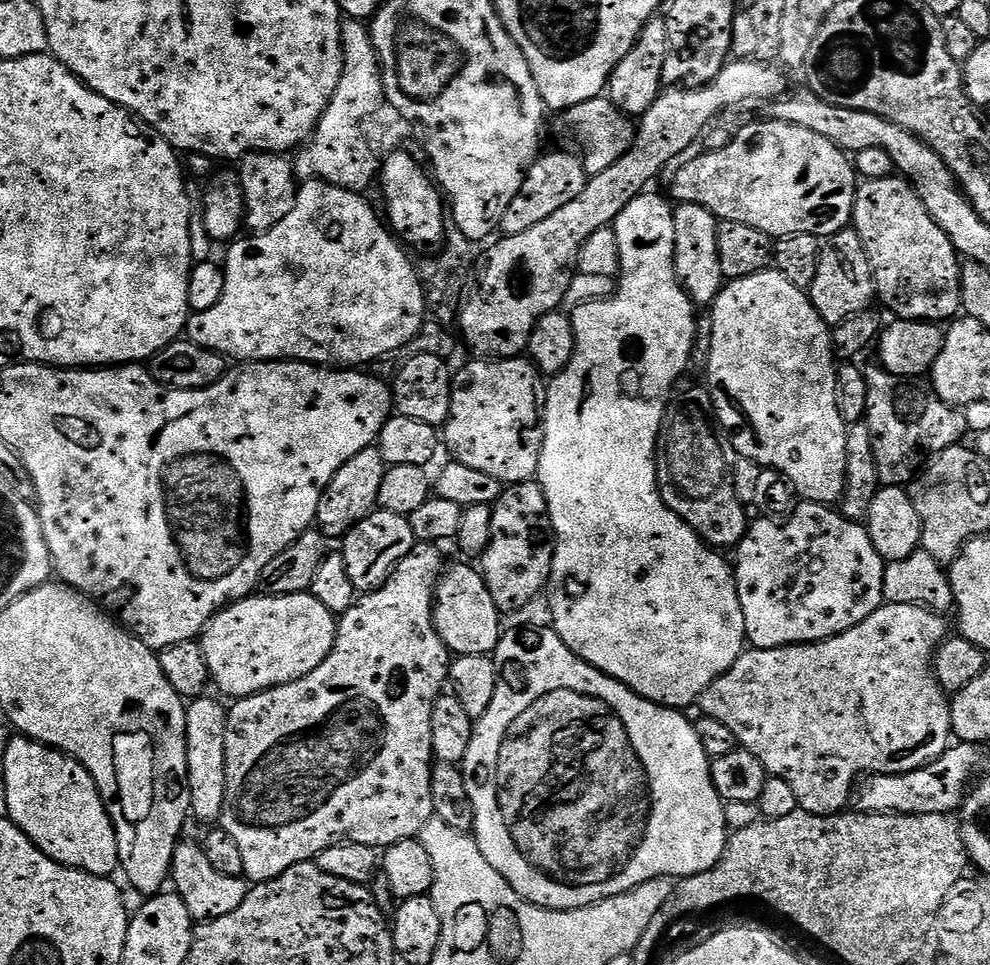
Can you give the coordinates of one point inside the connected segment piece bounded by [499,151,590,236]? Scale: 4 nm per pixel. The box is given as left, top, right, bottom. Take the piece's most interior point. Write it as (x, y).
(554, 180)

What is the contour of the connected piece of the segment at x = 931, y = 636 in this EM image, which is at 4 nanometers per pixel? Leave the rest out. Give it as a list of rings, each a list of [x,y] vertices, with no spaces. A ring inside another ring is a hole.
[[[881,604],[870,618],[858,622],[850,630],[842,634],[832,636],[829,640],[819,640],[813,644],[791,644],[785,648],[752,648],[746,650],[722,674],[708,689],[703,692],[698,701],[699,711],[710,718],[718,718],[732,731],[739,747],[745,748],[762,766],[769,776],[782,778],[782,782],[790,782],[794,789],[794,798],[799,811],[818,814],[819,816],[834,816],[849,807],[854,796],[854,785],[865,774],[881,776],[882,774],[906,774],[910,770],[925,768],[931,760],[937,760],[939,756],[950,747],[952,734],[952,706],[949,697],[946,695],[939,682],[936,680],[936,669],[934,661],[936,651],[944,643],[949,635],[950,629],[943,615],[938,612],[931,612],[922,606],[906,606],[905,604]]]

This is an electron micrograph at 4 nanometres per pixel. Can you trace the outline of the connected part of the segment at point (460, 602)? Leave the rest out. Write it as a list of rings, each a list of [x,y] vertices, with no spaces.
[[[452,565],[441,575],[436,586],[436,599],[432,605],[432,617],[436,632],[447,646],[449,653],[456,656],[492,656],[500,644],[502,614],[490,598],[483,575],[472,565]]]

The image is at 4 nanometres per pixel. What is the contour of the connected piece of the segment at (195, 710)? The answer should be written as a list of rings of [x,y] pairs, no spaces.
[[[205,694],[193,699],[184,709],[186,714],[186,766],[190,786],[191,815],[200,820],[220,820],[226,786],[226,722],[228,708]]]

